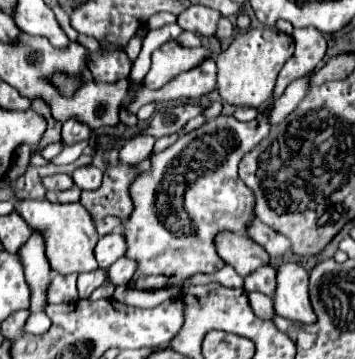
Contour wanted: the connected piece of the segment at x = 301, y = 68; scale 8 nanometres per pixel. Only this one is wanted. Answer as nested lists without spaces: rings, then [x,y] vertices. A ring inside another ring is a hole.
[[[294,29],[292,39],[296,49],[278,75],[274,97],[280,97],[280,93],[284,93],[292,81],[314,71],[326,53],[326,39],[314,29]]]

